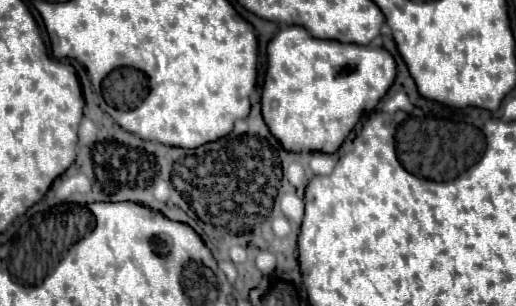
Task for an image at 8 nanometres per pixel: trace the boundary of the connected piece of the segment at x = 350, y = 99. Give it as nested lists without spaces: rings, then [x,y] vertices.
[[[302,26],[282,28],[268,44],[262,116],[288,152],[336,152],[354,124],[374,110],[396,78],[396,60],[380,46],[342,44],[310,36]]]

